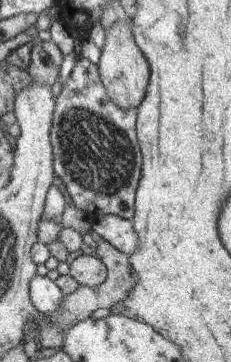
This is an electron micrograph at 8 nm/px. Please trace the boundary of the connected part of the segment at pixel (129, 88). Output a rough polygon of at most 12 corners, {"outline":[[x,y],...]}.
{"outline":[[131,19],[105,31],[97,64],[105,95],[124,111],[143,100],[149,65]]}

